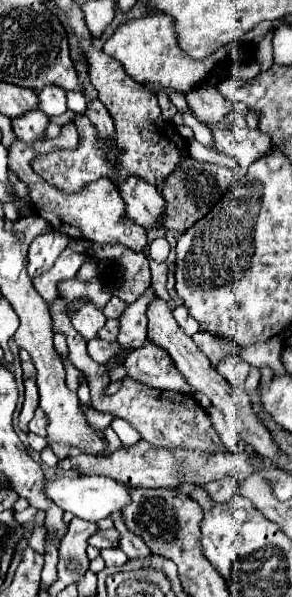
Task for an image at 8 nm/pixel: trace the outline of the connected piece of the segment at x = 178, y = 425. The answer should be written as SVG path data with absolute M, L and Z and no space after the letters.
M57 297L55 301L47 303L53 317L53 329L67 335L67 347L69 347L69 361L87 375L89 387L91 387L91 403L95 409L101 409L105 413L111 413L115 417L123 417L131 423L131 427L141 435L143 441L155 445L155 447L167 447L167 449L199 449L205 453L221 453L227 451L225 443L213 429L207 411L199 405L199 401L193 401L193 395L185 393L173 393L173 391L157 391L153 387L141 385L128 376L123 380L121 389L113 395L107 395L105 389L109 385L109 373L105 365L95 363L87 353L87 341L77 333L65 313L65 301Z

